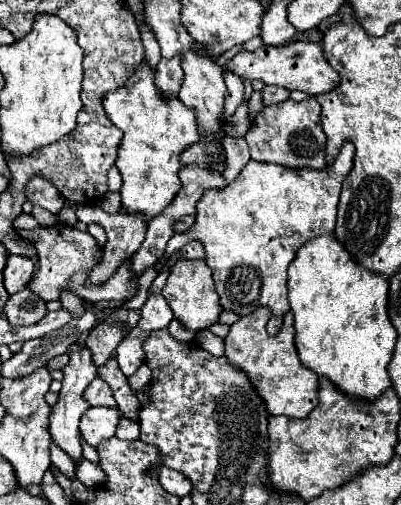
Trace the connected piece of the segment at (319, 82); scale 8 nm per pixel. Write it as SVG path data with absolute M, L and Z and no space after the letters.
M303 40L283 44L283 46L261 46L255 52L241 50L225 64L225 68L249 82L261 80L263 84L277 84L287 90L305 90L307 94L313 96L329 92L339 84L339 74L325 60L321 46Z

